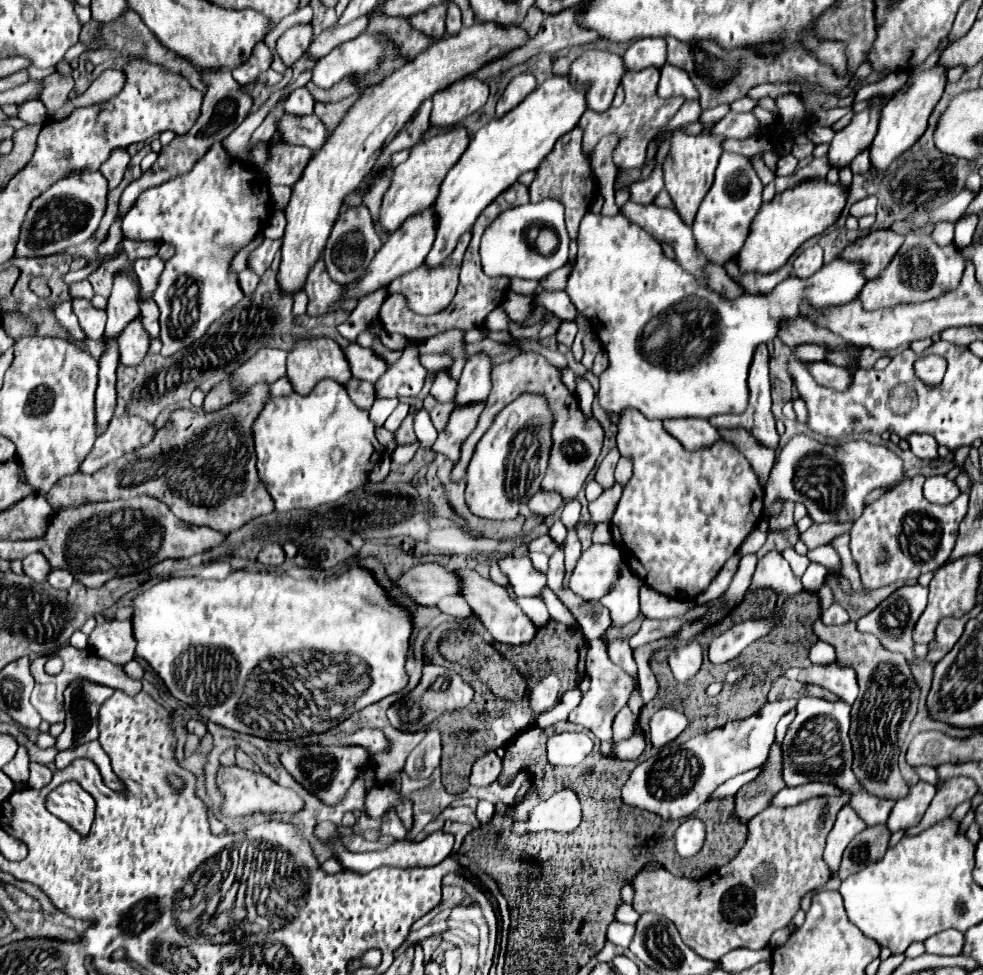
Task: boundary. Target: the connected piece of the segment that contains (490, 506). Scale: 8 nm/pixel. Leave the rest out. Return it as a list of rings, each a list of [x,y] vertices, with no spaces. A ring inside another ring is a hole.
[[[518,396],[492,422],[480,438],[466,472],[466,504],[476,516],[508,520],[518,516],[522,502],[528,502],[542,484],[552,448],[552,408],[544,396]]]

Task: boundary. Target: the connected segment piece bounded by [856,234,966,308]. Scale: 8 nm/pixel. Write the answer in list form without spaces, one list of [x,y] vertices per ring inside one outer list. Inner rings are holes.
[[[906,236],[906,242],[882,272],[878,280],[866,282],[858,292],[858,300],[864,308],[892,308],[892,304],[918,304],[924,300],[932,300],[944,292],[952,292],[952,288],[960,286],[966,262],[956,252],[952,244],[938,248],[930,236]]]

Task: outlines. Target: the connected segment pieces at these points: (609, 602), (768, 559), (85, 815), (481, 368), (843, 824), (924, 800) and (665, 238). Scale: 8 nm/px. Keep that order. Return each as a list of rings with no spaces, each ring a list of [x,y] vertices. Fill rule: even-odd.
[[[624,564],[616,588],[600,600],[610,610],[614,626],[624,626],[640,614],[640,604],[638,604],[640,586],[642,580]]]
[[[768,552],[762,560],[758,560],[748,590],[754,592],[760,588],[772,588],[778,596],[796,596],[802,590],[802,584],[778,552]]]
[[[75,781],[64,782],[47,796],[46,807],[82,836],[88,834],[94,820],[94,798]]]
[[[474,354],[468,358],[458,380],[456,404],[472,404],[488,398],[492,390],[492,358],[488,354]]]
[[[842,808],[838,812],[838,818],[836,818],[836,824],[832,828],[832,832],[828,834],[828,840],[826,840],[826,848],[824,848],[824,862],[828,864],[832,876],[836,876],[838,872],[838,866],[840,866],[840,860],[842,860],[842,852],[844,848],[848,846],[848,842],[866,828],[864,820],[850,808]]]
[[[920,780],[916,786],[912,786],[910,794],[906,798],[902,798],[900,802],[896,802],[896,806],[892,808],[892,812],[886,820],[888,830],[898,832],[898,830],[908,830],[908,828],[916,826],[922,820],[934,794],[936,794],[936,788],[930,782]]]
[[[628,200],[620,208],[620,212],[640,228],[650,232],[650,236],[654,236],[658,242],[668,242],[676,252],[678,264],[686,272],[692,272],[696,278],[702,276],[702,266],[706,264],[706,260],[696,254],[692,228],[680,220],[676,210],[660,208],[656,204],[636,204]]]

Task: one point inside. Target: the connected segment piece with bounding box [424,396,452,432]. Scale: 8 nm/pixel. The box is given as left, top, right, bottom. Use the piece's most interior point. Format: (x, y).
(439, 413)

